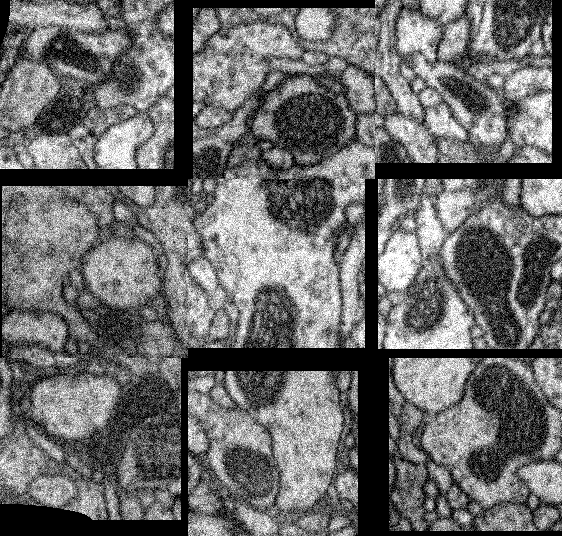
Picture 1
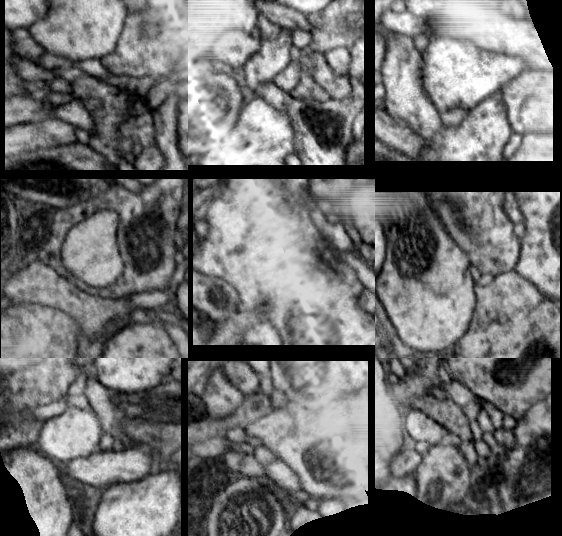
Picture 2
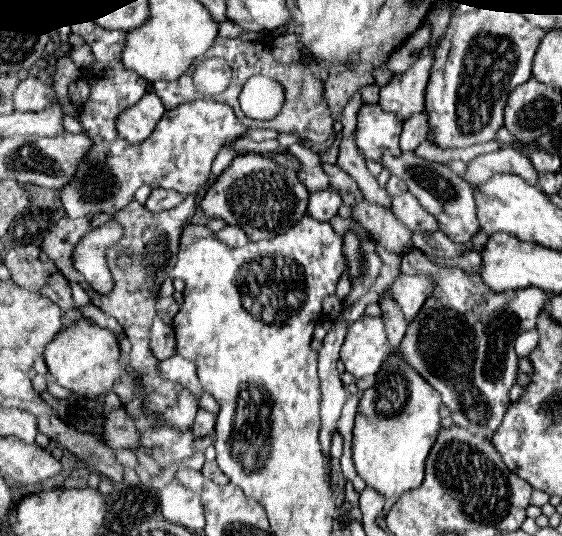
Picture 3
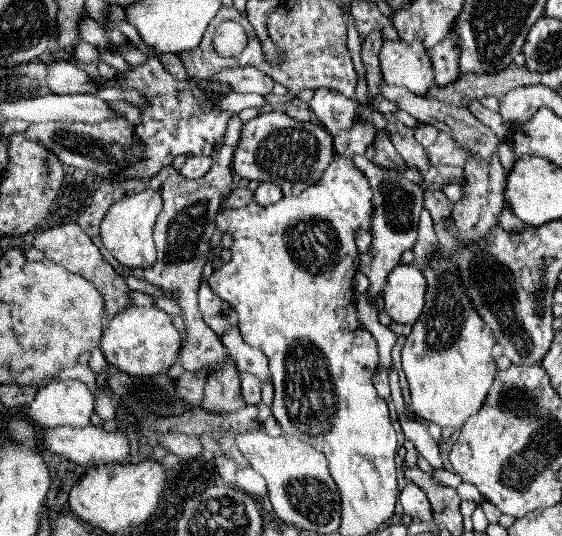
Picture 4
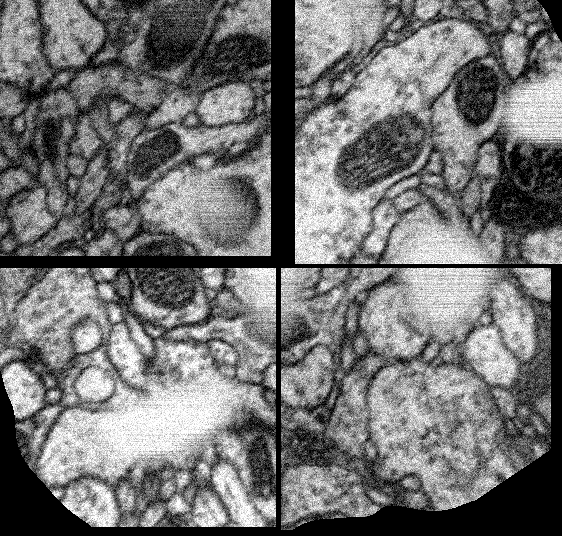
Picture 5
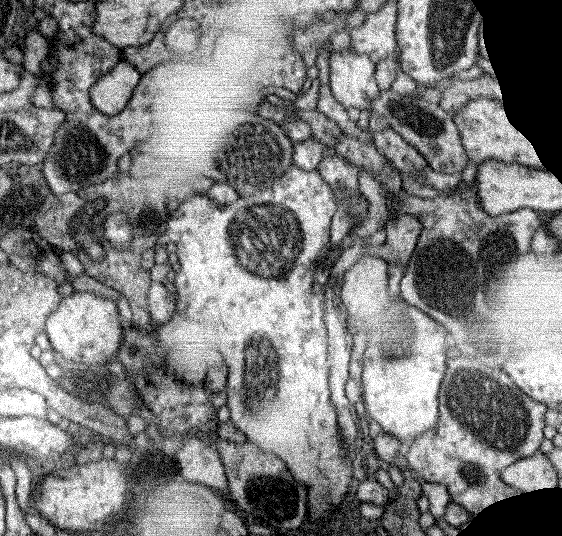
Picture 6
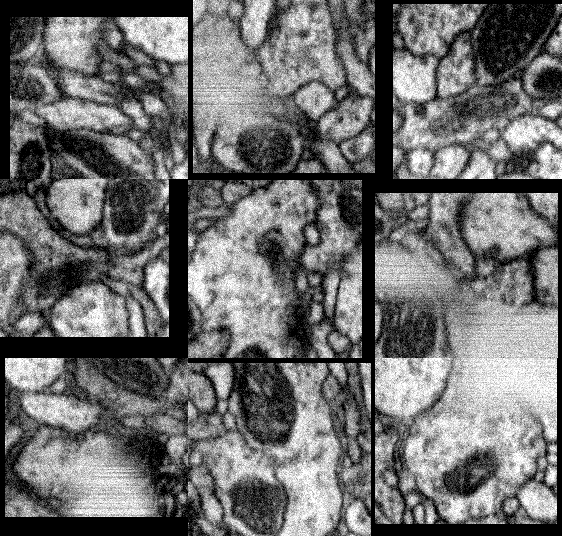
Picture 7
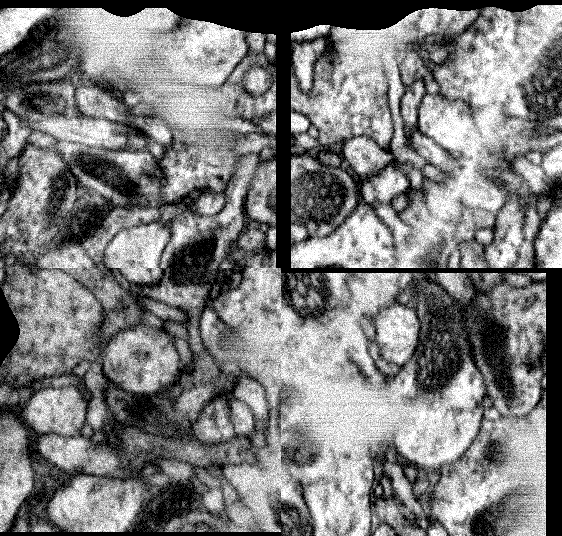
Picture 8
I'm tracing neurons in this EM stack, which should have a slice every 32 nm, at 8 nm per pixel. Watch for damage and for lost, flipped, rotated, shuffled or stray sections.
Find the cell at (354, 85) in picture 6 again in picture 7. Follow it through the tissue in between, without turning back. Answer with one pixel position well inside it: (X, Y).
(413, 79)

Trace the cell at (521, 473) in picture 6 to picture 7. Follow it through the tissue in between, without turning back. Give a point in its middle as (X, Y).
(537, 499)

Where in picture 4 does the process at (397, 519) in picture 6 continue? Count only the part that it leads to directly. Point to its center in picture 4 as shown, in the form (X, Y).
(445, 500)

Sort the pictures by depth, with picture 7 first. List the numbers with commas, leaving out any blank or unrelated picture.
7, 2, 8, 4, 5, 1, 3, 6

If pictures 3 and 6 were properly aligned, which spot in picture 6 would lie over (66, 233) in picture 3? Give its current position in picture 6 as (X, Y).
(55, 208)

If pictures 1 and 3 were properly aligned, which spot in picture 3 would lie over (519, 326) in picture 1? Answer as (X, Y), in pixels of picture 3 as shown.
(487, 403)

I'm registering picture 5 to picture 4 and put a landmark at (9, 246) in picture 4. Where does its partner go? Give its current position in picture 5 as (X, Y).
(377, 479)

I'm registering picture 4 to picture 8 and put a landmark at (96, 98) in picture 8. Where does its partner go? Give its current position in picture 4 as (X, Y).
(72, 75)

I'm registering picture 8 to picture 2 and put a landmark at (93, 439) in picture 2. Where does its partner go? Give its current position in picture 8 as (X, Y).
(77, 423)

